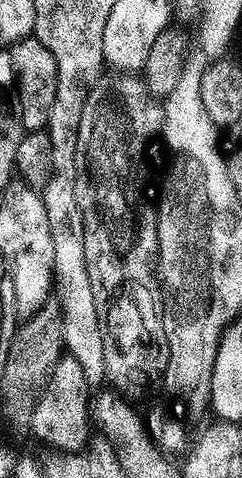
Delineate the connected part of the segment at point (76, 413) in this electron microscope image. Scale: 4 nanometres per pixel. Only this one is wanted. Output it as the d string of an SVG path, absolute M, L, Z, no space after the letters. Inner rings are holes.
M65 353L57 361L41 397L35 403L30 434L36 435L43 443L52 443L55 446L52 448L58 449L60 452L82 452L92 438L93 415L89 410L92 403L93 387L89 382L89 371L84 360Z

